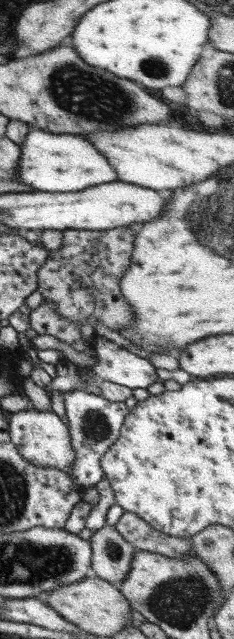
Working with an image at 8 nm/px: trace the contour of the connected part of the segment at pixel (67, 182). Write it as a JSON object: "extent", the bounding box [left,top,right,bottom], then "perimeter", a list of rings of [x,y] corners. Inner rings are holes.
{"extent":[16,128,118,193],"perimeter":[[[31,128],[20,145],[20,157],[16,182],[36,191],[73,193],[118,181],[107,158],[94,148],[92,142],[78,135],[53,134]]]}

